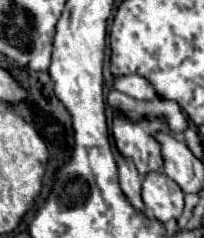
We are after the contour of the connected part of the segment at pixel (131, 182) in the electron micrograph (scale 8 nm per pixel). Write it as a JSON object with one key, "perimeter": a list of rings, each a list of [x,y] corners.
{"perimeter":[[[123,159],[119,163],[119,185],[121,185],[121,191],[125,193],[127,201],[135,209],[145,213],[145,205],[143,205],[143,199],[141,199],[141,181],[143,181],[143,177],[137,173],[135,165],[131,163],[131,159]]]}

